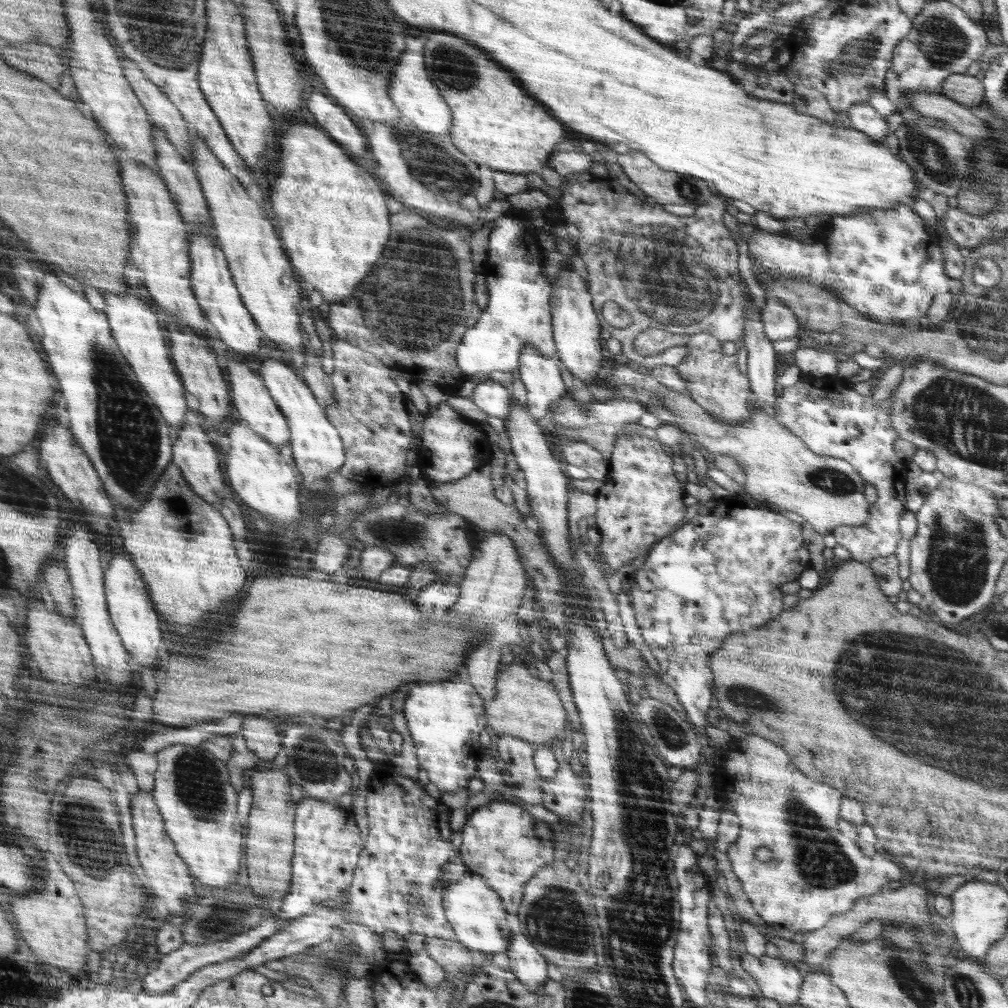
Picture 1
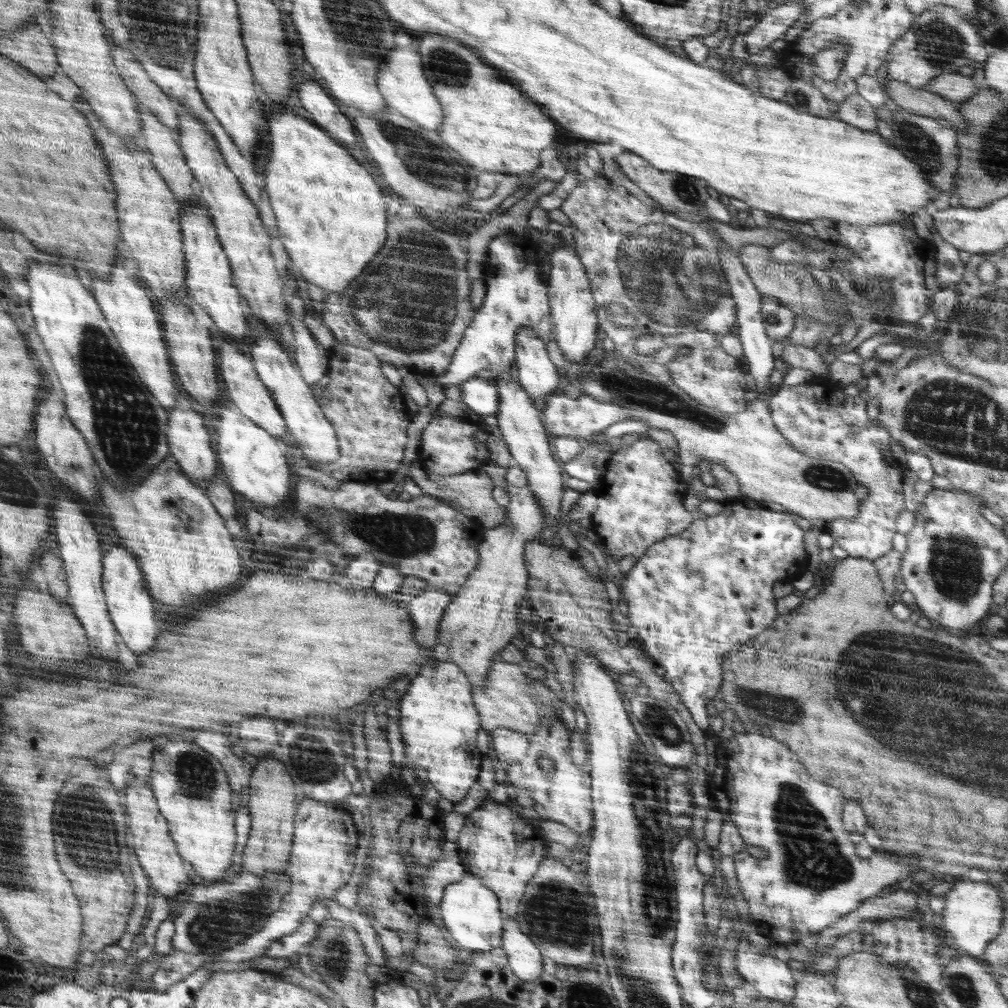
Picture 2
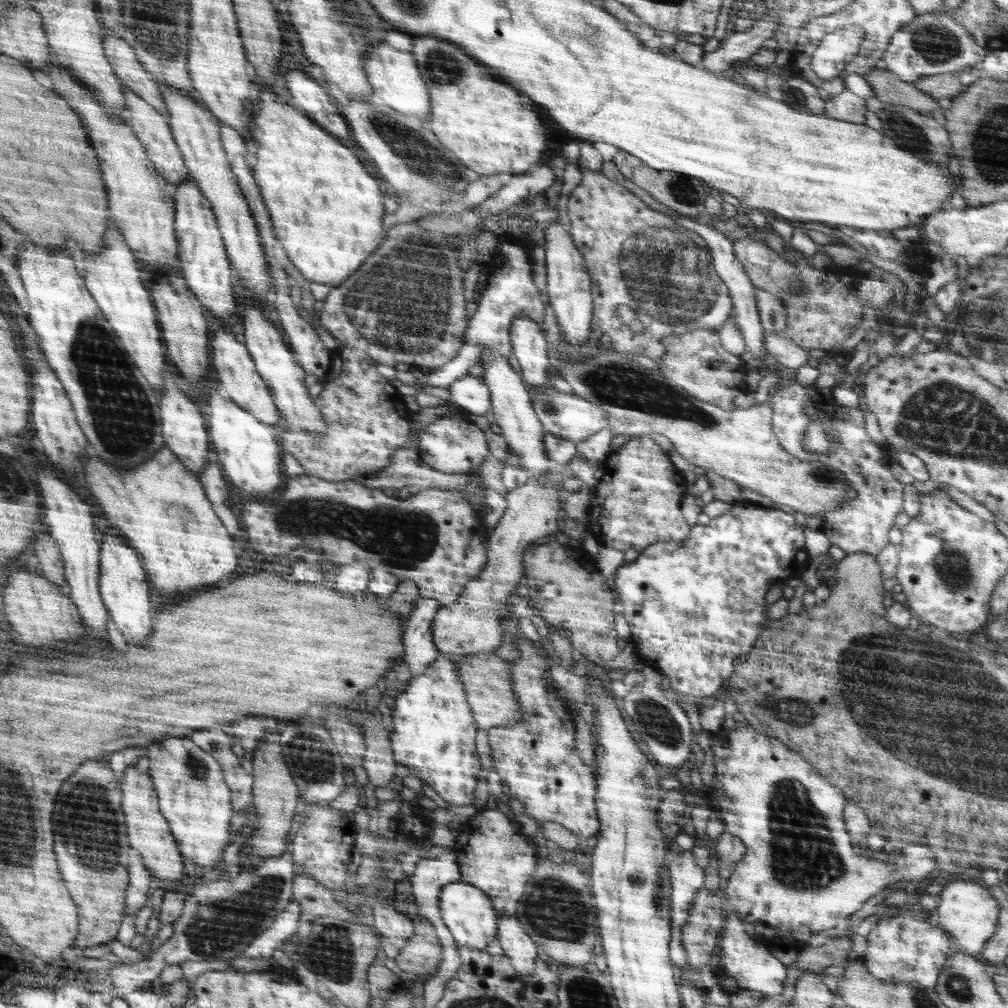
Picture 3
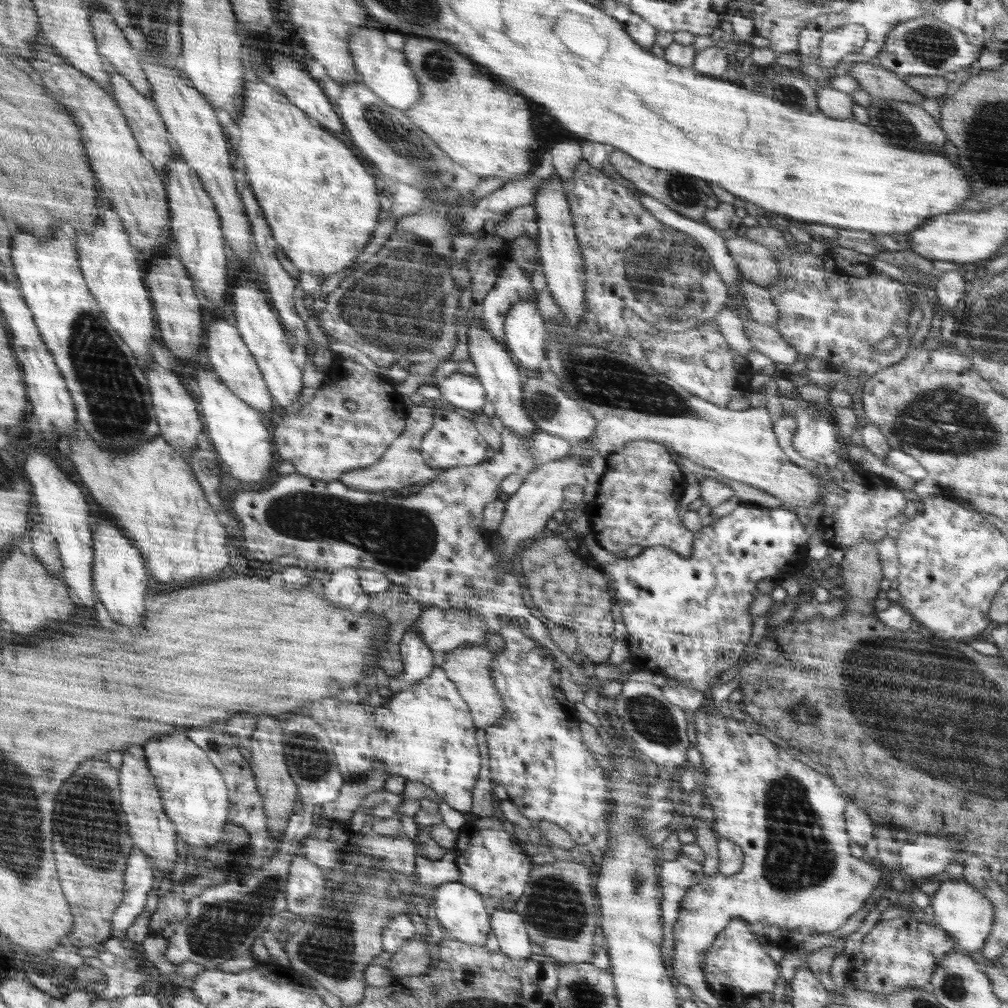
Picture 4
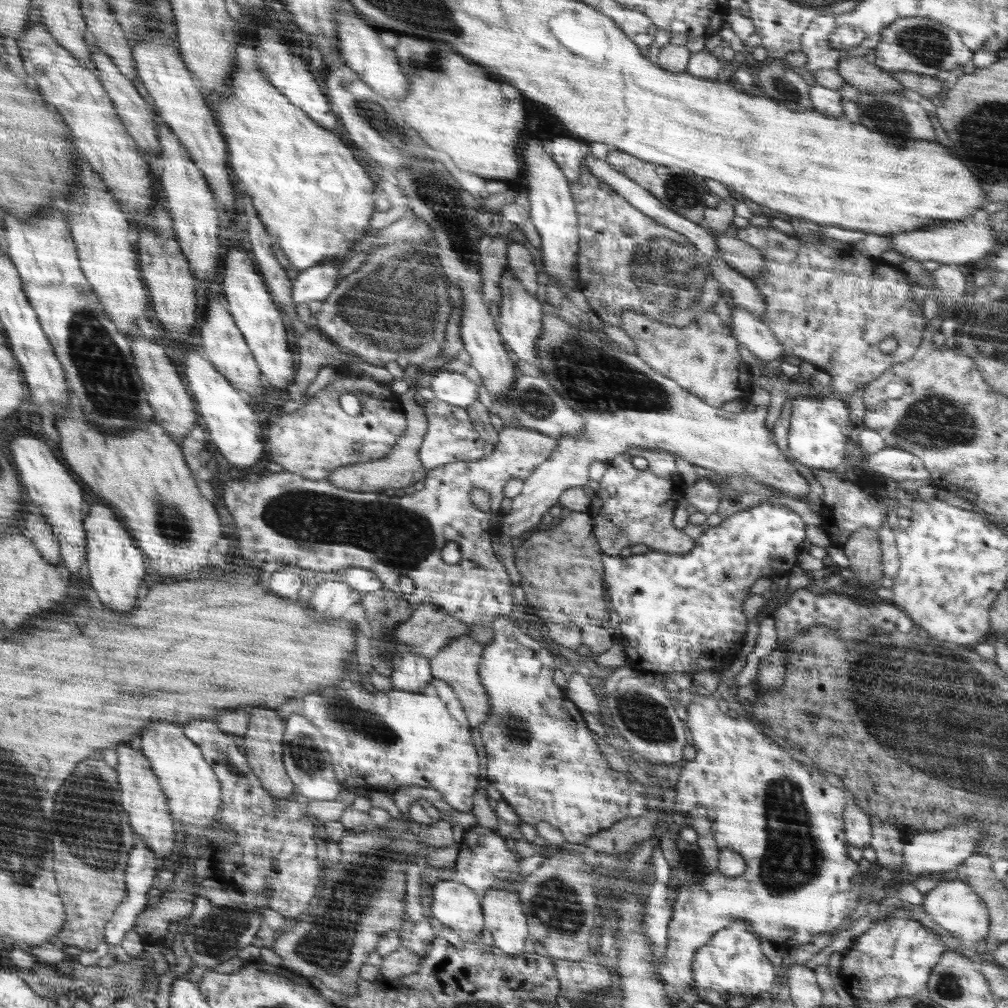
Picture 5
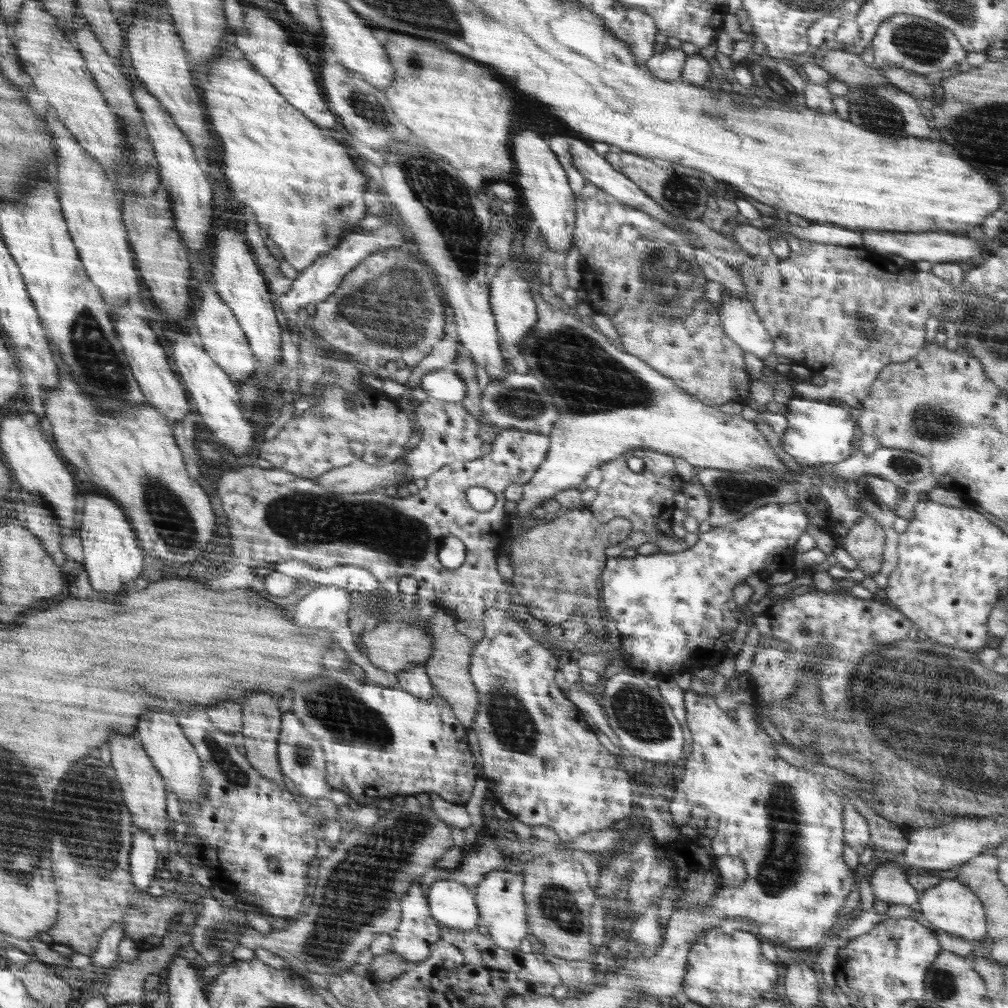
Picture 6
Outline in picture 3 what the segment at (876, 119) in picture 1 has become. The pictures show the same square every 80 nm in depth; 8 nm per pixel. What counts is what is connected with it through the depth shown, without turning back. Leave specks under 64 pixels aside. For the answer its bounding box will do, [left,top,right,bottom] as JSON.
[824,89,865,124]

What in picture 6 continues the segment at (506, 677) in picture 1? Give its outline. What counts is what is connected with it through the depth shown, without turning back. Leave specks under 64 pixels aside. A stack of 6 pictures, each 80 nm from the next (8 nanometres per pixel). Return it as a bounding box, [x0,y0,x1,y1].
[424,607,479,728]

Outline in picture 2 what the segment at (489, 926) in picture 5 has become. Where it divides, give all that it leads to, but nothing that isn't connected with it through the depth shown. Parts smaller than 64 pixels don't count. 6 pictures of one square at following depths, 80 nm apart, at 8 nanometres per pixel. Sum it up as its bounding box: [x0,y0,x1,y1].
[501,921,542,982]

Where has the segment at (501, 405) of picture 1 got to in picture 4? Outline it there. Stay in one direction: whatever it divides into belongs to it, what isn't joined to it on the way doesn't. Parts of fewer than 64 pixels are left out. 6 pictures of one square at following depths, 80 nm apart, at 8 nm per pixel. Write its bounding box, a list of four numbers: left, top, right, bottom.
[437,374,487,412]

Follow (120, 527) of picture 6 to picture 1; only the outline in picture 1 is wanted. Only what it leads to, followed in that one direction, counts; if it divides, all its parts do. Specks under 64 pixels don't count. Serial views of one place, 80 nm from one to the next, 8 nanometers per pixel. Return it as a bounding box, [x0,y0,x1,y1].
[105,553,162,668]

